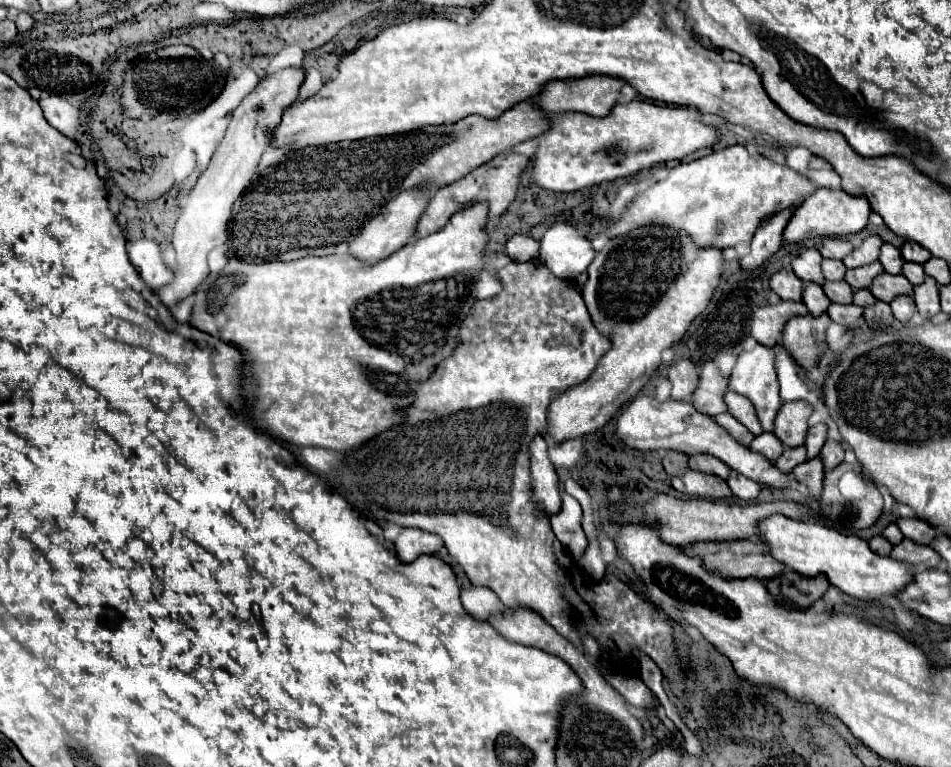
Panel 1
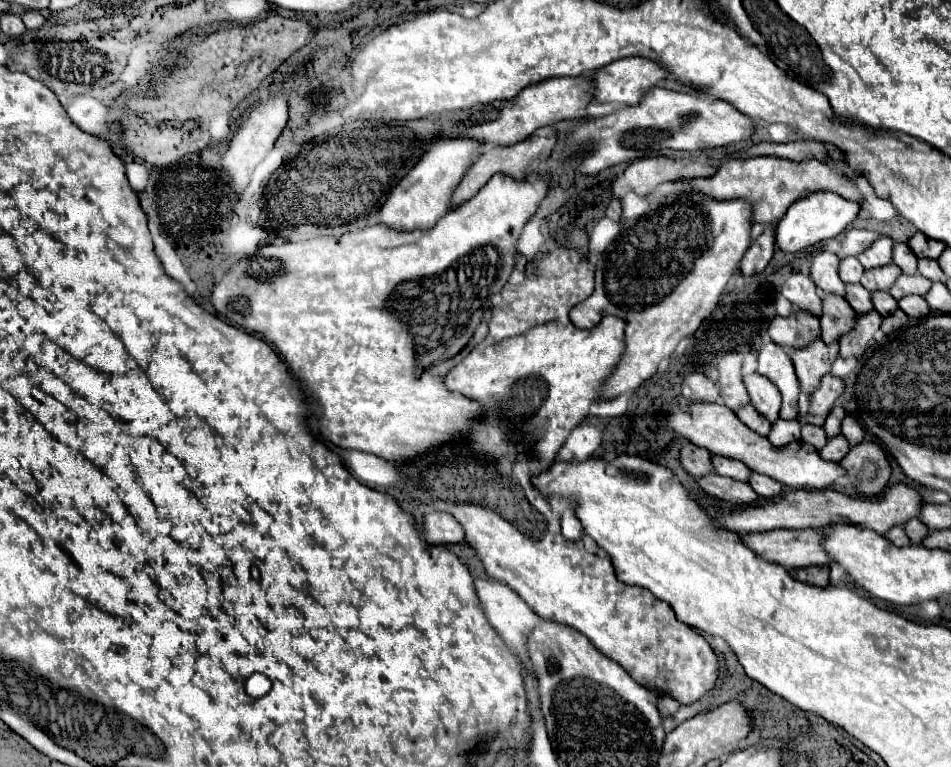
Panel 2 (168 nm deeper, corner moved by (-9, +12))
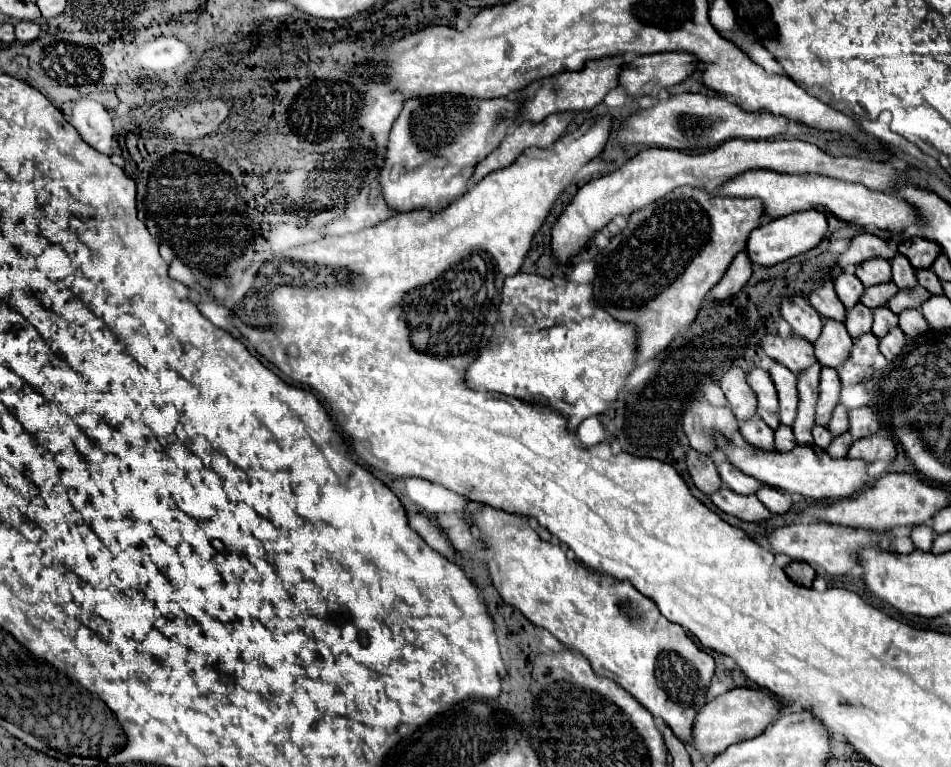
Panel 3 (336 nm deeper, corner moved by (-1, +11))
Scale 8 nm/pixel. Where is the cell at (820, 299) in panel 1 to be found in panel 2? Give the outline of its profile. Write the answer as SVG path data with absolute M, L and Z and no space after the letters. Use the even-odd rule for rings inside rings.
M823 296L823 316L821 316L821 340L825 344L841 340L855 328L855 310L841 296Z

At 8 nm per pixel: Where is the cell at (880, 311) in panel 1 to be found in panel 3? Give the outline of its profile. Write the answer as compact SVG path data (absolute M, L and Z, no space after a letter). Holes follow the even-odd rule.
M893 327L885 337L879 339L879 349L889 361L893 361L903 351L905 345L907 345L907 337L899 327Z

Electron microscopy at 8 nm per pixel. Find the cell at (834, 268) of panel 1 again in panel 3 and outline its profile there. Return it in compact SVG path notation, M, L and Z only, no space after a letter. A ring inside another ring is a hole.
M841 269L841 273L835 279L835 293L839 295L845 307L853 307L855 303L859 303L863 289L863 283L859 281L859 277L855 277L851 269Z

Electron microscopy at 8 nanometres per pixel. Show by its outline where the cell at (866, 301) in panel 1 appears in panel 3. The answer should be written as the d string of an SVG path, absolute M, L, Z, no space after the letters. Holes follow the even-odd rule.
M885 305L879 309L873 309L873 333L877 337L883 337L895 325L897 325L897 315L891 313L891 309L887 309Z

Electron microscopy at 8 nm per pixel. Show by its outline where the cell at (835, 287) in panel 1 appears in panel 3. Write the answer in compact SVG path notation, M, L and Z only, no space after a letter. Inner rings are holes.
M863 303L853 305L851 309L847 309L845 327L847 327L847 331L853 339L857 339L861 333L867 333L871 329L871 323L873 323L871 309L867 309Z

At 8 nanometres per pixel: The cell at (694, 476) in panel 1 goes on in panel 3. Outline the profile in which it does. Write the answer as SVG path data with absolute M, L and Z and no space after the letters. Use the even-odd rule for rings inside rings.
M721 487L709 497L721 511L735 515L743 521L765 521L771 517L767 507L763 503L759 503L755 495L739 495L727 487Z

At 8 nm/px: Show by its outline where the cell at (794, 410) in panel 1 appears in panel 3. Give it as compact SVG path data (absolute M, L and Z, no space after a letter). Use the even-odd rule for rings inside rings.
M823 367L821 369L821 381L819 381L819 401L815 409L815 423L817 425L827 425L831 419L831 413L839 401L839 375L833 367Z

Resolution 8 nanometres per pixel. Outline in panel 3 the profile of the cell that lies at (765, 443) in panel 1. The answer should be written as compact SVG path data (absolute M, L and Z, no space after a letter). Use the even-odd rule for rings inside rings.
M779 425L775 429L775 449L777 451L789 451L795 447L795 439L793 439L793 431L787 425Z

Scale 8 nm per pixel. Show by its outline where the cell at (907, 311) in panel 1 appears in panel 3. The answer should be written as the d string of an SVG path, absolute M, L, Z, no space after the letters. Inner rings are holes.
M903 309L903 311L899 313L899 327L901 327L901 331L903 331L907 337L911 337L911 339L915 339L917 335L929 331L929 323L927 323L927 319L919 313L919 309Z

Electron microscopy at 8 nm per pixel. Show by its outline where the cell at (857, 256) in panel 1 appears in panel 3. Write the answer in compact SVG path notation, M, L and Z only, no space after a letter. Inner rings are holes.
M873 257L871 261L863 261L863 265L855 267L855 275L863 281L865 287L883 283L891 279L891 265L883 257Z

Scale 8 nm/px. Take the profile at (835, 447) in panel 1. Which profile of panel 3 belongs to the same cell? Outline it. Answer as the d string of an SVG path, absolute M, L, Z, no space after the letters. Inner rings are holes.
M859 407L849 411L849 433L853 439L863 439L881 429L879 417L871 407Z

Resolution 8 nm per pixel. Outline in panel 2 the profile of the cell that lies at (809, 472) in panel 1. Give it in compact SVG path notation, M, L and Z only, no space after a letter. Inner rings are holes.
M835 436L835 438L831 438L827 444L825 444L825 448L821 448L819 452L821 452L821 456L825 458L825 460L831 460L831 462L841 462L841 458L849 452L849 442L847 442L847 438L845 436Z

